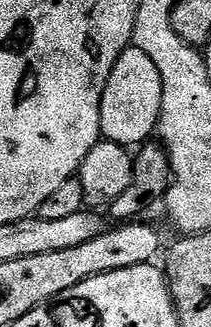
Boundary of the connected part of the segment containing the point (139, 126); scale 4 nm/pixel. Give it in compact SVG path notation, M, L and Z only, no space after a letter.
M133 44L122 53L106 81L100 104L102 138L127 148L138 148L157 131L158 118L162 115L164 84L160 84L160 72L145 52Z

